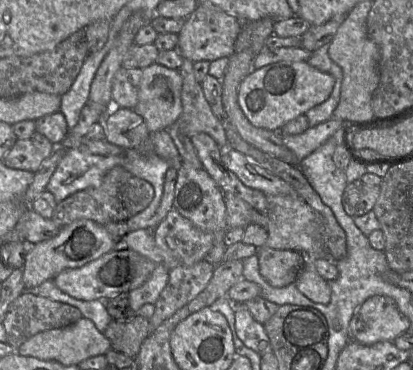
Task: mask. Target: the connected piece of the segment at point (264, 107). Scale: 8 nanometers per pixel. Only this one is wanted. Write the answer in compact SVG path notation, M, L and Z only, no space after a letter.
M308 61L277 62L254 69L242 80L238 104L254 126L281 131L288 122L326 101L334 85L331 74L316 69Z

